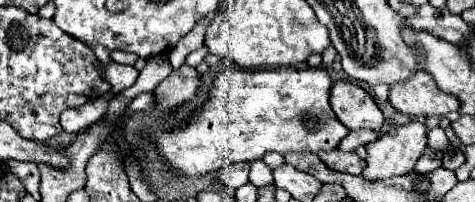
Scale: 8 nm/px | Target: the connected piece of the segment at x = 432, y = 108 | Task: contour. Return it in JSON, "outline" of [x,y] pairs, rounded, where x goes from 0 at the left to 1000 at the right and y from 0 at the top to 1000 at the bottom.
{"outline":[[[882,347],[869,366],[861,406],[844,426],[823,426],[819,505],[832,545],[861,574],[912,574],[912,564],[945,564],[966,545],[966,495],[941,455],[933,455],[912,376]]]}

